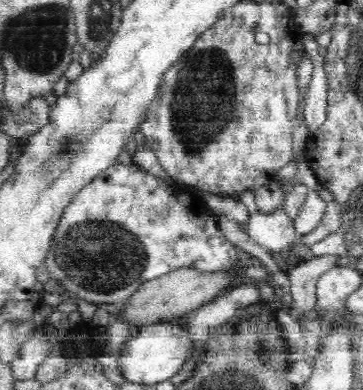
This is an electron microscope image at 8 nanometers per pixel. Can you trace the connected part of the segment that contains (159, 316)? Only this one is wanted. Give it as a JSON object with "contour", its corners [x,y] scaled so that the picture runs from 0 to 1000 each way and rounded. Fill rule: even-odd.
{"contour":[[[496,687],[452,708],[391,726],[375,751],[347,767],[342,818],[377,833],[413,833],[413,828],[449,826],[507,813],[510,805],[554,782],[573,779],[579,769],[612,756],[642,726],[642,713],[628,692],[601,697],[562,697],[540,687]]]}

